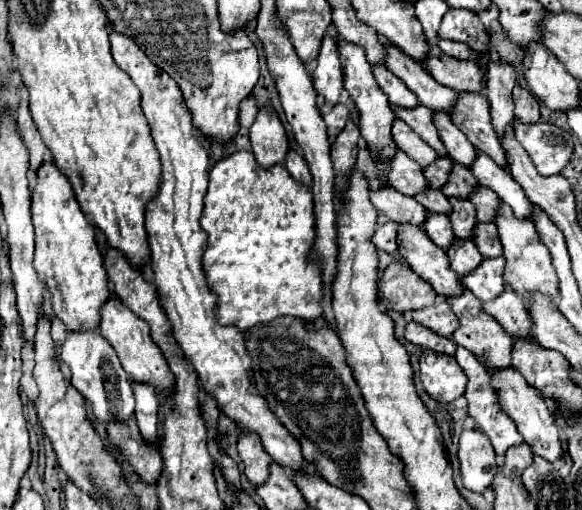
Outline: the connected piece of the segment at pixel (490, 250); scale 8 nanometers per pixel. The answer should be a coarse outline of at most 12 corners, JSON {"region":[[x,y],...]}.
{"region":[[481,222],[475,228],[475,246],[485,258],[503,254],[497,226]]}

